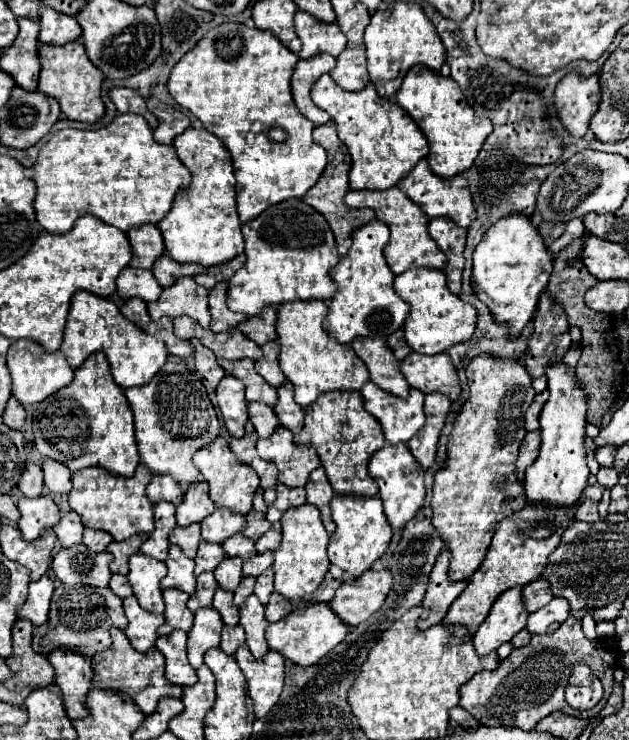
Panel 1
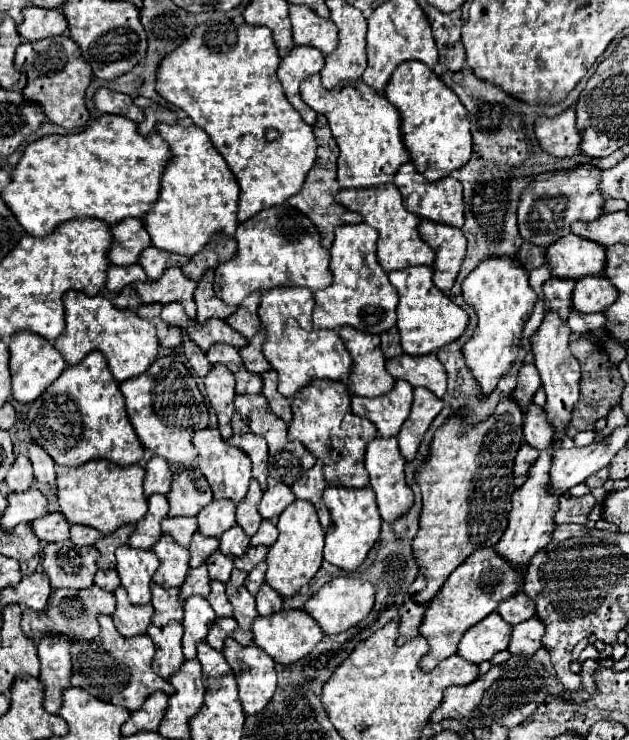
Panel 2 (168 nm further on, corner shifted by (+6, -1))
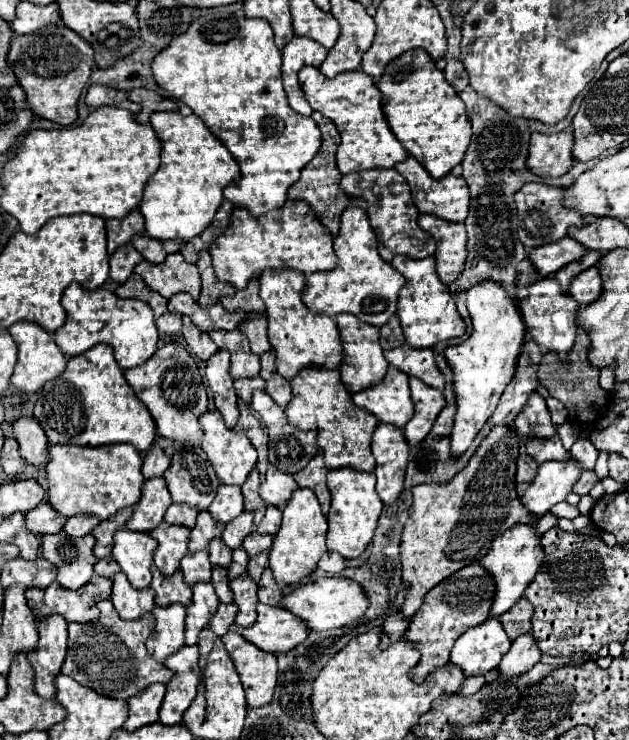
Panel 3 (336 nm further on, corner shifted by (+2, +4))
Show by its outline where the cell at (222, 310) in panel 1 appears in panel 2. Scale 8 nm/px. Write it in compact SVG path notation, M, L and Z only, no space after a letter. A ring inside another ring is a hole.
M211 270L197 284L195 302L197 302L197 322L207 322L209 318L225 320L235 312L233 306L227 306L223 300L217 298L217 294L213 290L213 272Z

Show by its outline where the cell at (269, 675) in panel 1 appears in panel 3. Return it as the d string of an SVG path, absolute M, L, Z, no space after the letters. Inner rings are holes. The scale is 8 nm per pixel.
M229 629L221 639L241 677L247 705L261 707L269 703L277 683L277 657L257 649L233 629Z

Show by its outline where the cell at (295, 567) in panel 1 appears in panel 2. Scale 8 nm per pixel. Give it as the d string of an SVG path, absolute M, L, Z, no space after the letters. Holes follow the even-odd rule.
M295 500L285 512L281 512L277 520L279 538L267 552L267 584L279 592L281 596L289 598L299 588L307 586L309 580L317 574L323 562L323 544L325 544L325 532L317 520L317 512L311 504Z

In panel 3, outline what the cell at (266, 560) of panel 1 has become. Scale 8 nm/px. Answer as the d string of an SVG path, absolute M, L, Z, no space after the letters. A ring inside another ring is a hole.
M251 531L245 537L245 541L243 541L243 549L247 551L249 557L253 557L253 555L259 555L261 551L269 551L271 549L271 543L273 543L273 537L271 535Z

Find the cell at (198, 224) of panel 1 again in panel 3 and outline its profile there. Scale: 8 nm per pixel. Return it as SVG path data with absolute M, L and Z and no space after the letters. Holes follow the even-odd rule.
M153 113L149 121L161 141L161 167L147 181L143 199L139 201L139 211L145 217L145 231L149 237L161 241L189 241L213 221L223 199L223 189L241 177L239 165L229 149L193 113Z

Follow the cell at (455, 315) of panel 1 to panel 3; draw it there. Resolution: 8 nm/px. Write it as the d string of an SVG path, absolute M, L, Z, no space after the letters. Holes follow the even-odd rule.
M405 255L393 257L391 265L405 277L405 287L399 291L397 301L397 317L401 321L401 329L405 335L405 341L411 347L433 347L439 341L447 341L453 337L461 337L465 333L465 323L459 317L459 311L455 307L455 301L435 273L435 259L411 259Z

